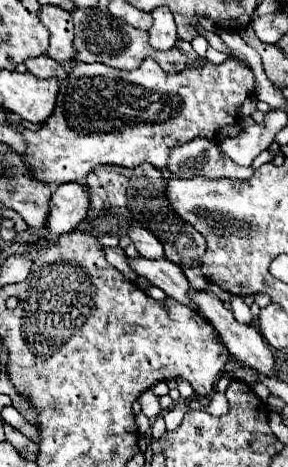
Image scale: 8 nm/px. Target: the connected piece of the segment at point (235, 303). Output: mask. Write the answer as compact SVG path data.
M230 296L230 310L238 318L238 322L244 322L244 324L250 324L252 322L250 308L248 308L248 304L240 296Z

